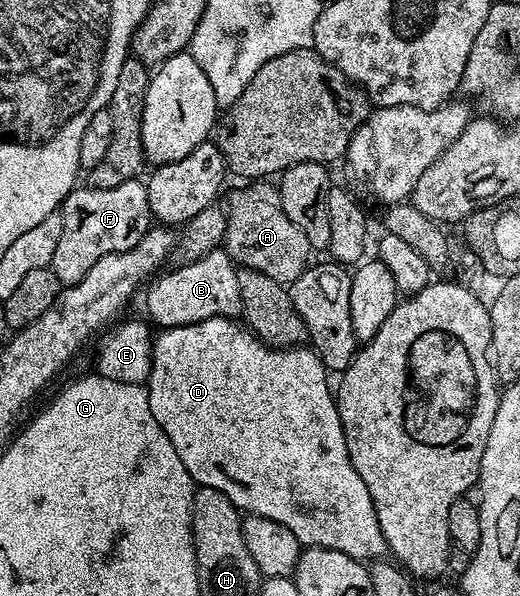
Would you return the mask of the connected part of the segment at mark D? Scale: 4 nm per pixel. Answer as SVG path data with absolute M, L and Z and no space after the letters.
M216 316L206 318L205 321L194 322L192 325L174 326L173 328L160 328L152 337L152 369L146 381L148 390L148 401L150 402L150 414L154 414L154 422L158 422L158 426L162 426L162 430L170 438L170 442L174 442L174 450L178 450L178 458L182 458L182 466L186 466L186 470L190 474L193 484L200 488L213 488L222 494L226 494L226 498L230 498L230 502L239 508L241 513L251 514L253 516L261 516L262 518L270 518L274 522L278 522L282 526L286 526L286 530L290 530L290 534L294 534L294 538L298 538L301 546L311 546L313 548L326 548L328 550L342 550L342 554L350 554L350 558L371 561L373 558L380 558L383 552L386 552L384 535L382 534L382 526L378 526L378 514L374 510L374 502L370 498L370 490L366 490L366 482L362 482L362 478L358 478L358 470L354 470L354 462L350 462L350 454L346 450L346 438L342 430L342 422L338 414L338 406L336 405L336 397L334 395L333 385L328 385L330 373L315 351L308 346L297 346L295 348L274 348L270 344L264 343L256 337L239 319L232 319L226 316Z

